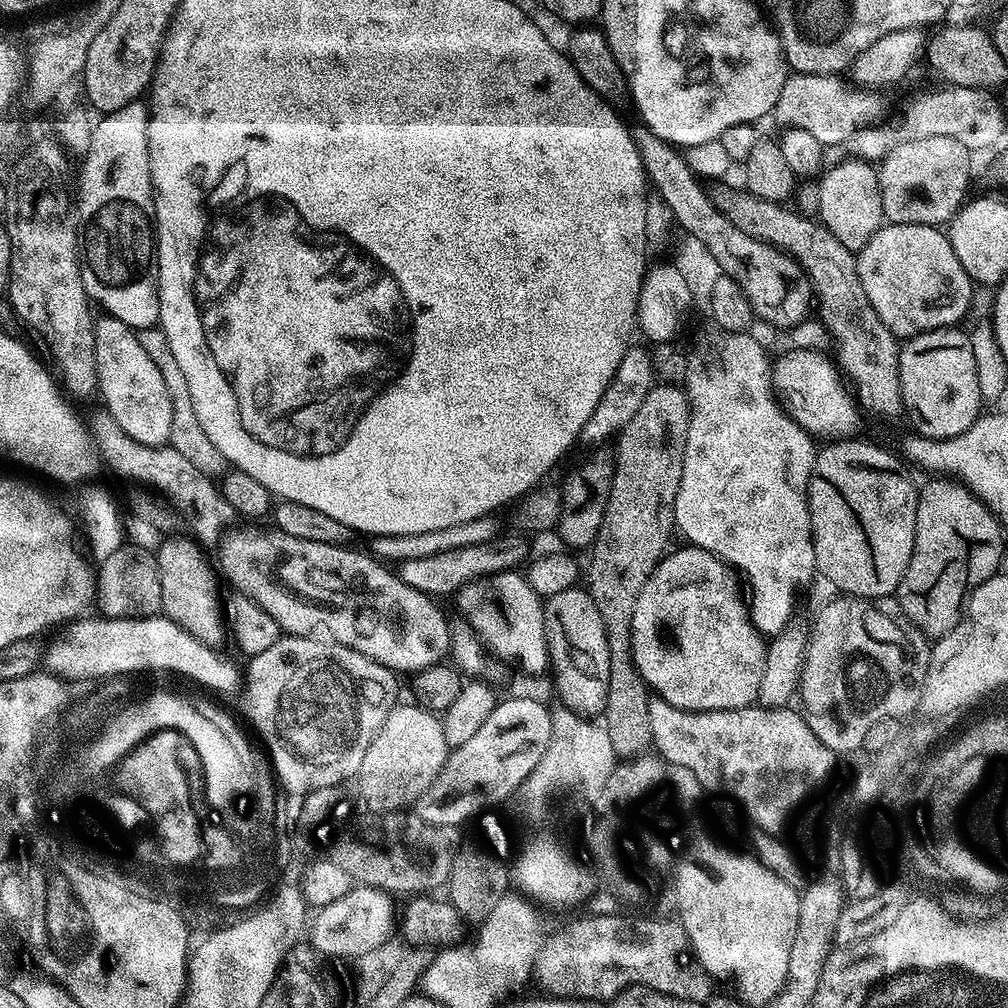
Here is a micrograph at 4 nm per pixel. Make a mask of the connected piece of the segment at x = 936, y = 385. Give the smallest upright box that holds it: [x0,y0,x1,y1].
[900,328,982,440]

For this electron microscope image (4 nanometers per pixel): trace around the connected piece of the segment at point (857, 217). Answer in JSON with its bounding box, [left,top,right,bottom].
[819,158,885,254]

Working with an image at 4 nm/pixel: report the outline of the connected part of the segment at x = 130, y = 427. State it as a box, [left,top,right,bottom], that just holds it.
[94,314,172,448]

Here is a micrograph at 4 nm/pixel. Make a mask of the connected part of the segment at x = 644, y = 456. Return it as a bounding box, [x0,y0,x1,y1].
[586,382,692,688]

